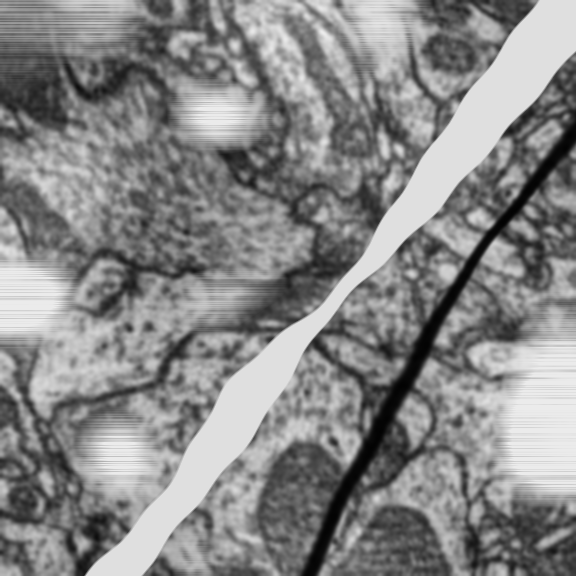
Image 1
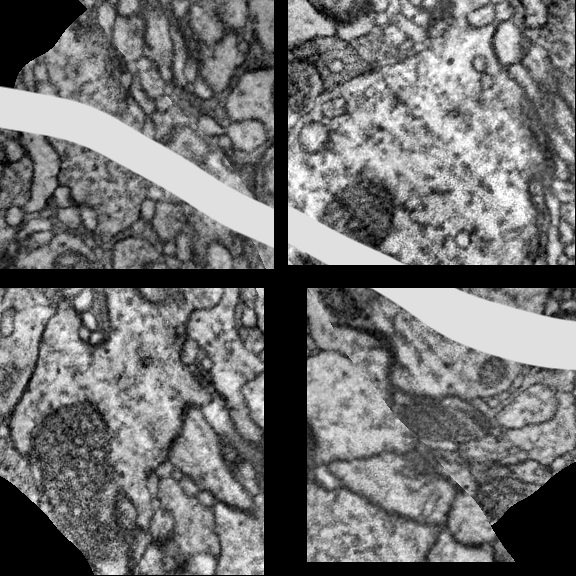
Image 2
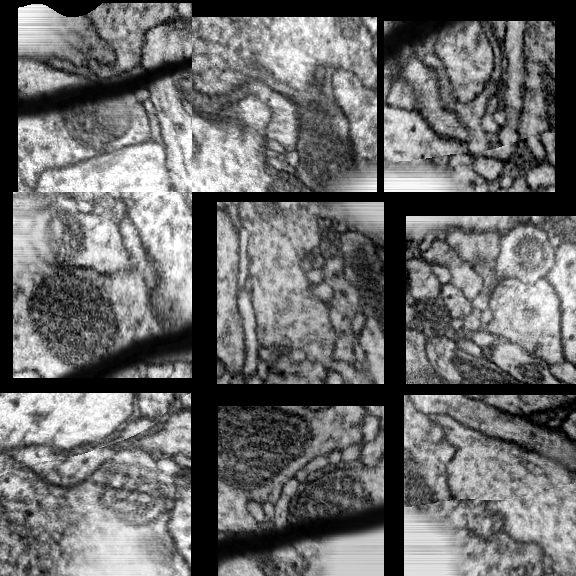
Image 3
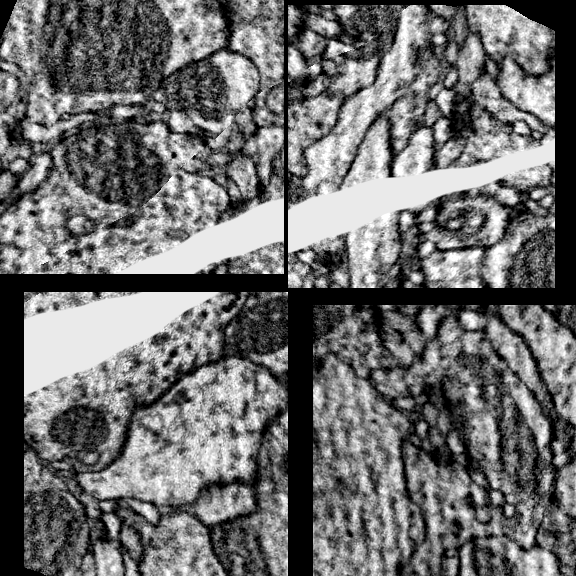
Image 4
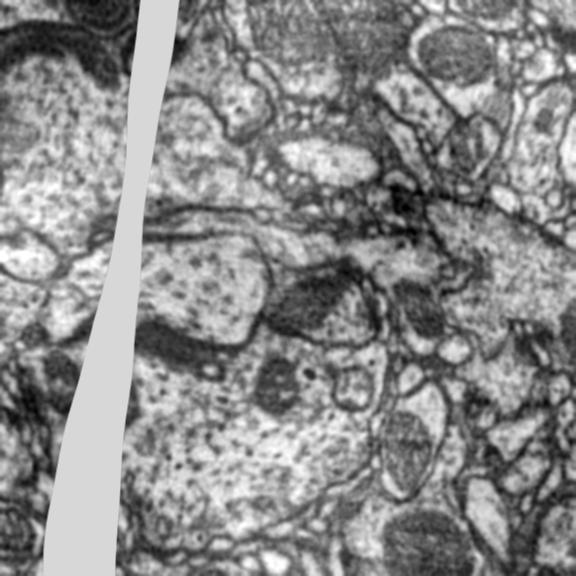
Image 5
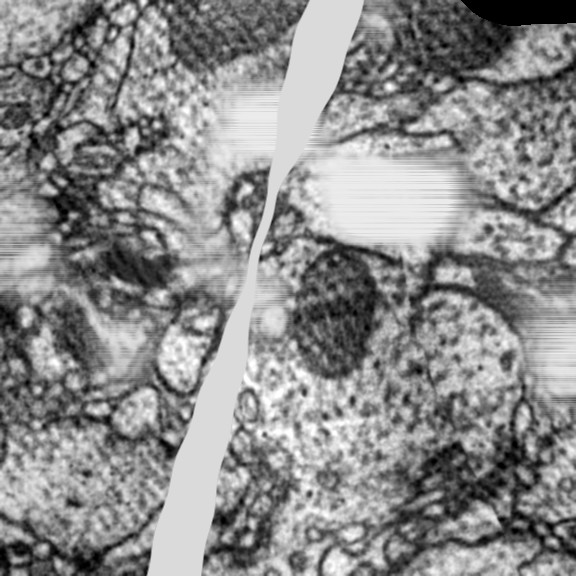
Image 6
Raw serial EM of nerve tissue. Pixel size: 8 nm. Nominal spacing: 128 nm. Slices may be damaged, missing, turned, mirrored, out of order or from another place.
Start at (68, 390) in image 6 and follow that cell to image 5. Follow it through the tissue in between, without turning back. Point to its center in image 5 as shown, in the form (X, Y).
(457, 392)

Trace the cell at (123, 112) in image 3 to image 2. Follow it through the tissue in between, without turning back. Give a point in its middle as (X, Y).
(380, 207)

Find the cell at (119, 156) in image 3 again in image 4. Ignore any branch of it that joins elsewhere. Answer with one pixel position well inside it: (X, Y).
(210, 421)

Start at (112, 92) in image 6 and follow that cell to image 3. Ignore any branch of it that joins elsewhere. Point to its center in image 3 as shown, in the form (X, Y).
(538, 332)

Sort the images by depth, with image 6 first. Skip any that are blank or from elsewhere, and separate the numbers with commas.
6, 2, 5, 4, 1, 3

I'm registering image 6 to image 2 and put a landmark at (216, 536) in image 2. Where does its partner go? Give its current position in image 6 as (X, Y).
(420, 112)

